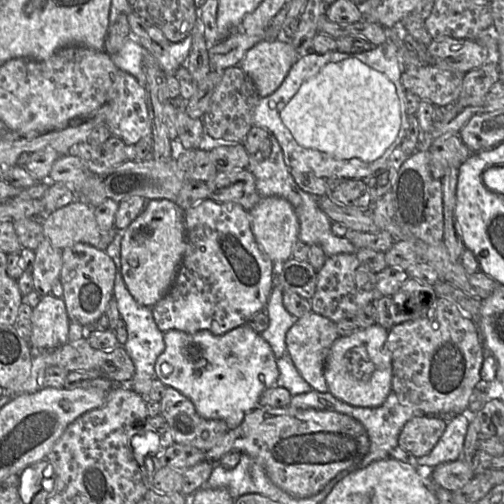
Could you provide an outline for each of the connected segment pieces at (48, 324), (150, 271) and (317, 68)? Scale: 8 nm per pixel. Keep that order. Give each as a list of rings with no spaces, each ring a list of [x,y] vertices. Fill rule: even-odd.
[[[60,279],[54,282],[51,294],[43,296],[32,310],[31,347],[55,349],[68,342],[70,319],[63,300]]]
[[[166,199],[148,200],[141,214],[122,232],[121,267],[134,299],[152,308],[172,288],[186,251],[184,210]]]
[[[337,50],[324,54],[308,53],[291,66],[274,93],[260,98],[253,126],[265,128],[277,138],[285,164],[290,169],[310,172],[321,178],[364,180],[381,169],[390,157],[385,151],[395,140],[401,124],[395,85],[386,75],[360,60],[347,58],[350,56]]]

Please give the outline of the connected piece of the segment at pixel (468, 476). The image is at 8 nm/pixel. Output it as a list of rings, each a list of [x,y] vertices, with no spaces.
[[[464,460],[439,464],[428,472],[437,486],[451,492],[462,488],[475,476],[472,465]]]

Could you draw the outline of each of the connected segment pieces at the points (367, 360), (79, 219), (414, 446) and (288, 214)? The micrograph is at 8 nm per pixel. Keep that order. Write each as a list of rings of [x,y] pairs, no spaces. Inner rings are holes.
[[[374,324],[350,336],[339,337],[333,343],[324,367],[329,393],[354,407],[377,408],[386,401],[392,392],[392,361],[386,347],[388,332]]]
[[[81,199],[47,213],[42,227],[44,238],[60,250],[83,243],[105,252],[118,232],[114,227],[102,230],[97,224],[94,208]]]
[[[415,416],[402,428],[398,447],[416,458],[429,454],[443,435],[448,421],[438,416]]]
[[[280,196],[262,197],[249,210],[254,237],[273,262],[291,258],[294,244],[299,241],[299,219],[292,204]]]

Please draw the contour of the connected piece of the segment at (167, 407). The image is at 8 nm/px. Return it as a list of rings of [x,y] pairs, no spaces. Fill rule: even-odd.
[[[167,387],[160,401],[160,415],[168,423],[174,442],[207,451],[230,430],[221,419],[201,417],[192,401],[178,390]]]

